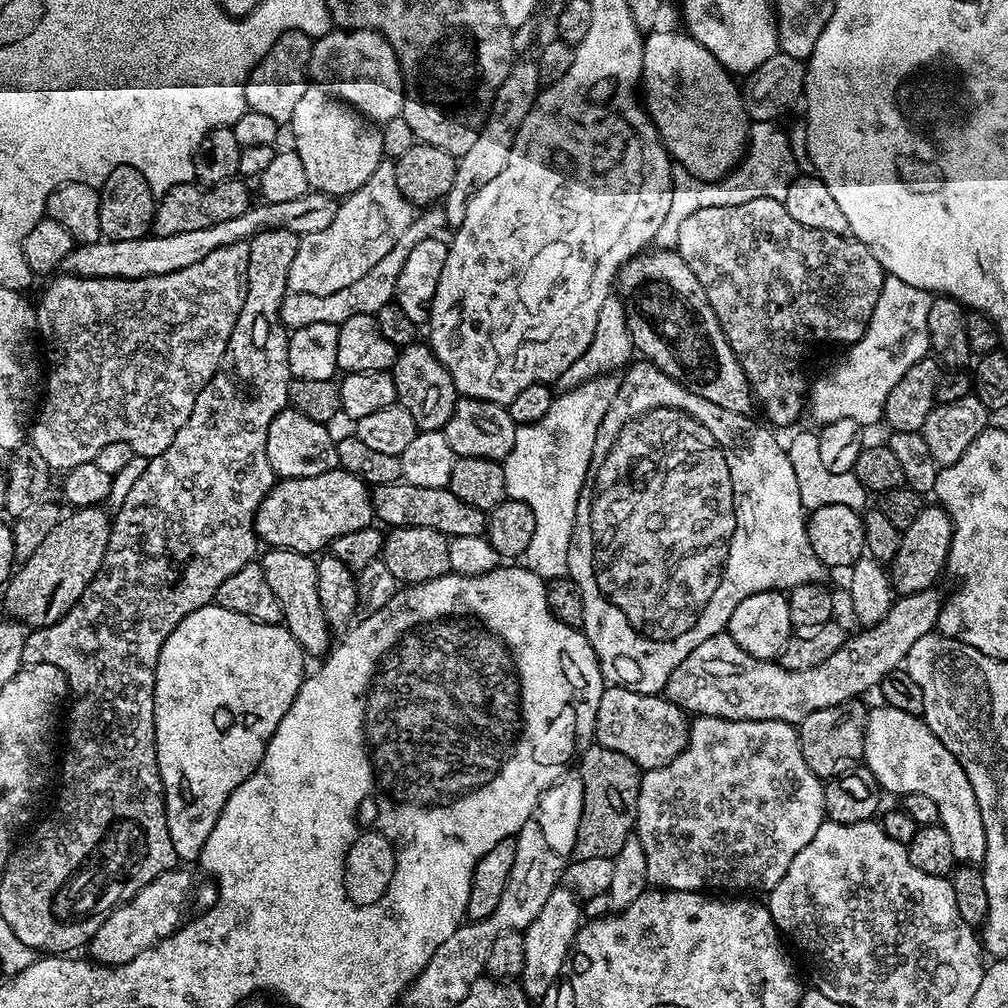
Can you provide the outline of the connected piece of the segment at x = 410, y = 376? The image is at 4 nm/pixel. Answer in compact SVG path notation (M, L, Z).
M417 342L399 349L396 362L390 371L396 383L399 403L406 410L410 410L417 429L421 432L441 431L446 422L450 422L450 414L454 414L458 393L452 376L431 347L427 343Z

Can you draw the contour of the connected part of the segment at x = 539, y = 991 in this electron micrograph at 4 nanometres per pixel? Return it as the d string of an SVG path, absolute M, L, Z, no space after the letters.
M564 884L557 885L547 898L546 905L542 906L541 913L525 929L526 962L522 978L527 986L529 999L541 999L563 973L583 919L579 903L581 904L579 896L571 888Z

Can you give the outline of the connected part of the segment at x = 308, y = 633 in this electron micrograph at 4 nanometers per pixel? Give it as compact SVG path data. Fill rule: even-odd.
M273 548L265 553L262 563L266 582L270 582L270 590L274 590L274 594L278 594L284 604L284 624L288 631L305 650L322 647L328 640L330 625L319 598L316 560L307 552L295 552L285 548Z

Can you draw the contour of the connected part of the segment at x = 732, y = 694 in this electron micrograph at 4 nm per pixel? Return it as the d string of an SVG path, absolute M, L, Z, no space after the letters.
M935 587L926 590L905 593L897 597L886 614L886 618L882 618L877 624L865 627L864 632L860 632L857 636L849 635L842 646L838 646L838 650L834 650L834 654L830 654L830 658L826 658L826 662L822 662L822 666L814 666L810 670L789 670L784 668L776 660L759 660L754 658L754 654L746 654L746 650L742 650L742 646L738 646L738 642L734 642L734 638L727 634L711 636L706 638L706 642L702 642L702 646L694 646L694 650L690 650L690 654L686 654L686 659L680 663L674 674L670 674L668 684L664 687L663 695L672 703L677 704L679 708L684 709L685 713L695 714L696 716L717 716L718 718L726 718L727 720L781 720L787 724L796 726L801 720L804 720L810 714L814 714L814 710L826 710L826 706L838 706L847 700L855 700L863 697L863 692L868 692L872 687L877 687L878 676L876 680L876 648L900 648L899 650L907 650L910 646L914 646L919 638L925 637L926 634L935 631L937 618L943 608L944 598L941 597Z

